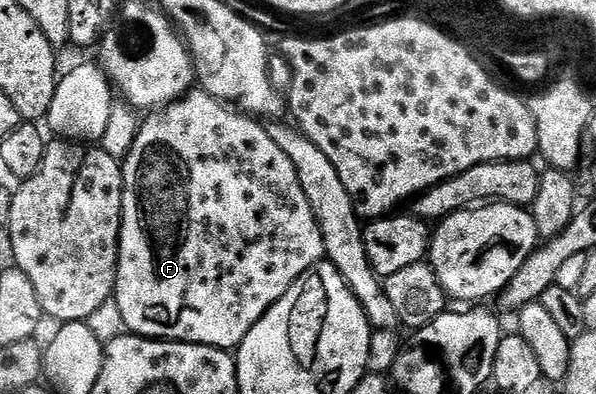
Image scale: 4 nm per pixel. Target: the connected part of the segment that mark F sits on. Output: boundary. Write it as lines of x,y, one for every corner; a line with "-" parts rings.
201,91
187,92
185,97
178,98
161,111
154,111
150,117
138,126
136,143
132,143
132,151
121,162
124,191
122,192
122,230
118,240
118,279
116,282
116,313
129,332
140,337
153,337
160,341
183,341
193,345
211,345
227,351
237,350
238,345
252,331
252,327
269,311
318,261
326,256
324,239
320,235
320,227
316,223
316,215
312,215
312,207
308,207
308,195
304,195
304,187
300,187
300,175
296,175
296,167
292,167
292,159
276,147
272,135
268,135
266,125
261,120
247,115
225,101
217,101

